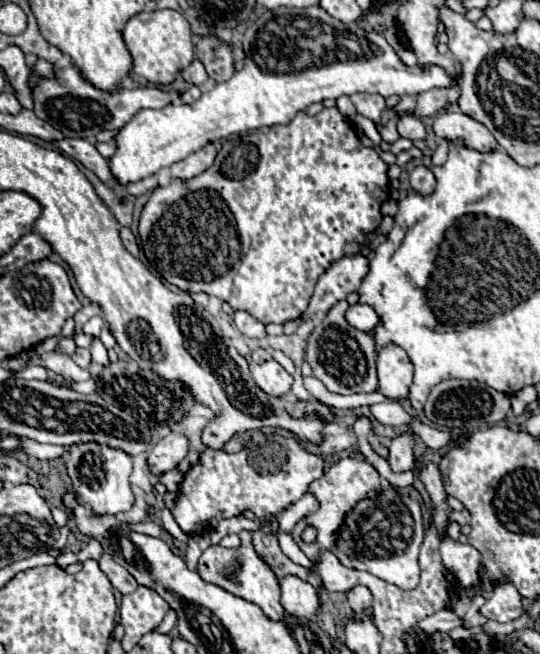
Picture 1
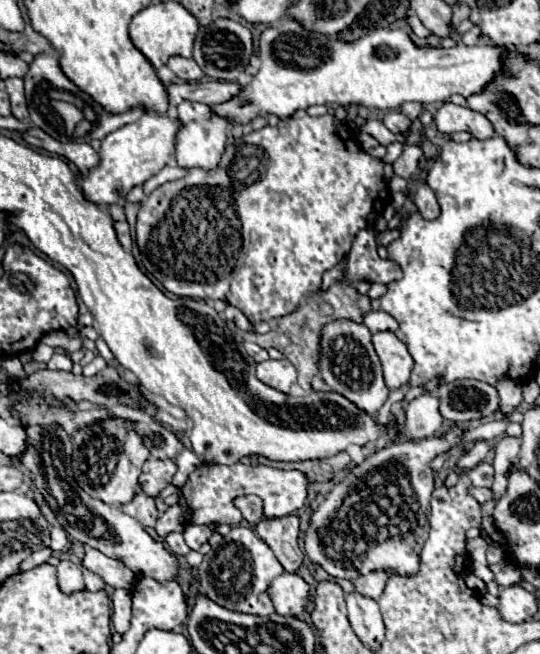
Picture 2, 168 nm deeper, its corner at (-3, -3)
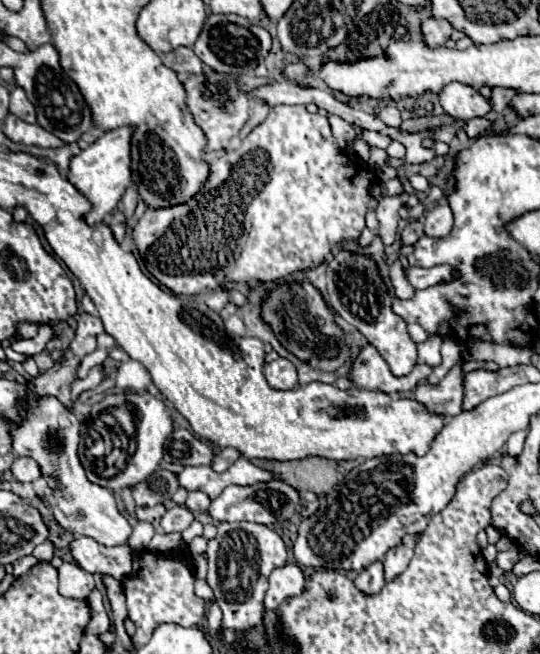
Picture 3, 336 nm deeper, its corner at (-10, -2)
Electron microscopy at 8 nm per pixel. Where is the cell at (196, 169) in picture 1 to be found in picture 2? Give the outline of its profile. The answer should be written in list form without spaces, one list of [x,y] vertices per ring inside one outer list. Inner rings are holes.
[[[183,101],[179,107],[179,119],[181,119],[181,129],[177,133],[177,163],[183,169],[215,169],[221,161],[221,155],[225,151],[225,131],[227,131],[227,121],[213,115],[209,105],[203,103],[191,103]]]

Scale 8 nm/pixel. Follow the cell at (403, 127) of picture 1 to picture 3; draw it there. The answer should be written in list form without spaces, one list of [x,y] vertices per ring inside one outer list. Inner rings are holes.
[[[384,106],[380,112],[378,112],[378,118],[386,124],[386,126],[394,126],[394,128],[398,128],[400,126],[400,112],[398,112],[398,108],[394,108],[394,106]]]

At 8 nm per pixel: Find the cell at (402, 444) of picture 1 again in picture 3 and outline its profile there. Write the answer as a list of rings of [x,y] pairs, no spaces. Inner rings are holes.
[[[462,360],[456,362],[438,384],[420,382],[414,388],[416,400],[438,414],[448,414],[448,416],[460,414],[462,412],[462,398],[464,398],[462,364],[464,364]]]

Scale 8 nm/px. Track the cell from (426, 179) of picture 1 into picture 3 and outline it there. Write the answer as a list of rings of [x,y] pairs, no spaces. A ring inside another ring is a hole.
[[[436,206],[434,210],[430,210],[426,214],[426,236],[432,238],[442,238],[446,234],[450,234],[452,230],[452,210],[448,206]]]

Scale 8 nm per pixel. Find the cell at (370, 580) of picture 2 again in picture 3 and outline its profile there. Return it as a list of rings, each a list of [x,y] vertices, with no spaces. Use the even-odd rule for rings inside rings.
[[[406,534],[406,538],[402,538],[400,546],[394,546],[394,550],[386,552],[386,558],[384,558],[386,580],[392,580],[398,574],[402,574],[402,570],[406,570],[410,558],[414,556],[416,542],[418,542],[418,534]]]

